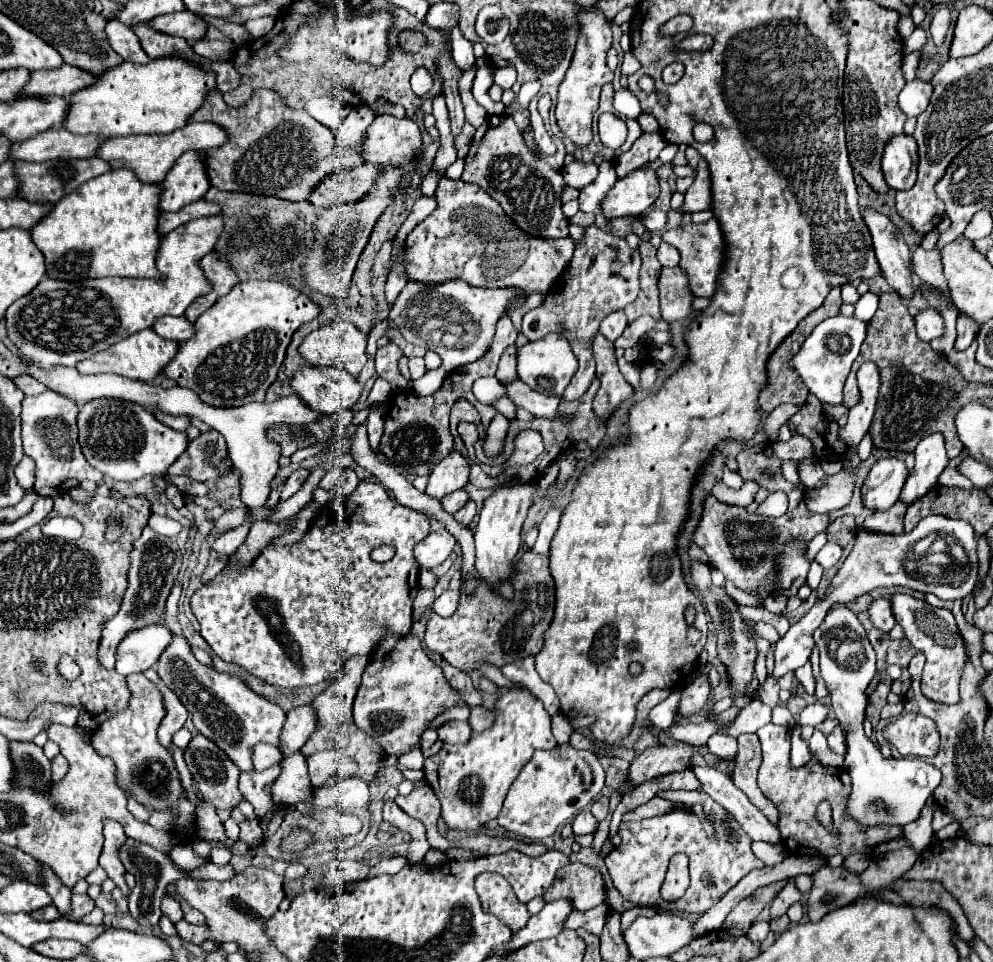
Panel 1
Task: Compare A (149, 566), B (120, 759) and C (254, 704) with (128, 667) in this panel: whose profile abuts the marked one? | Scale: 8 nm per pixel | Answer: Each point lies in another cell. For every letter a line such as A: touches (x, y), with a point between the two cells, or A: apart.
A: touches (126, 636)
B: touches (134, 673)
C: touches (164, 651)

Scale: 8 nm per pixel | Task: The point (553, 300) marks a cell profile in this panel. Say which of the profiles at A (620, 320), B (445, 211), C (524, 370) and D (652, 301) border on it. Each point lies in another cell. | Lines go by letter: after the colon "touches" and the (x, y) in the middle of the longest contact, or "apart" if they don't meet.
A: touches (606, 316)
B: touches (562, 271)
C: touches (569, 347)
D: touches (638, 278)

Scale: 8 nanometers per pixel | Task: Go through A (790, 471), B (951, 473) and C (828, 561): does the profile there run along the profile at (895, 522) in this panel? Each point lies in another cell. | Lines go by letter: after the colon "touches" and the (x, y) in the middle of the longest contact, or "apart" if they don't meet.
A: apart
B: apart
C: apart

